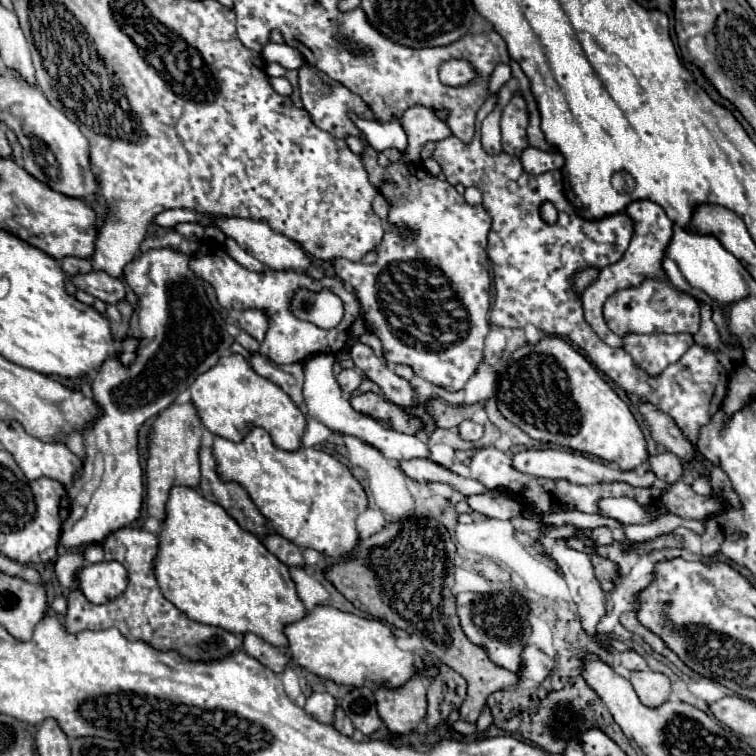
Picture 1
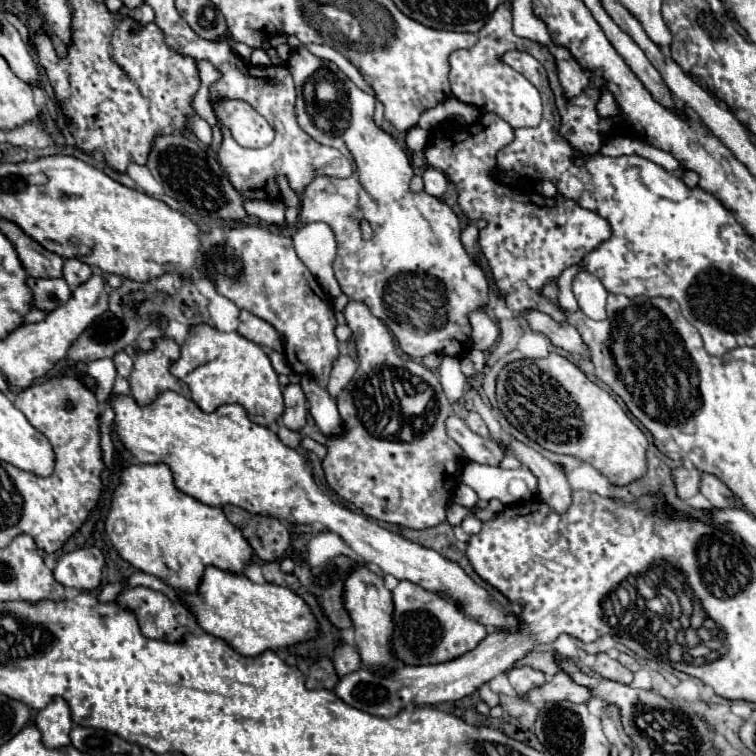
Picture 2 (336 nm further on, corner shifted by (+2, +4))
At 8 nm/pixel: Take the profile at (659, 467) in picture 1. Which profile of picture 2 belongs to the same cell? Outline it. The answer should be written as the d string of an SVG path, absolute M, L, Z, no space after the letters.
M703 474L701 478L701 494L715 506L715 508L731 508L737 504L733 492L715 476Z

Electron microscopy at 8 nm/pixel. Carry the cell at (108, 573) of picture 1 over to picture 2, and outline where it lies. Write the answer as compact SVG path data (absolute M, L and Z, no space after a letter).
M87 546L59 556L53 576L67 588L95 590L101 584L103 564L103 552L95 546Z

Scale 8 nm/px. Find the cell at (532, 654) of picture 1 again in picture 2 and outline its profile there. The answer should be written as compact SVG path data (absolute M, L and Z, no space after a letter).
M523 666L523 668L511 668L507 672L509 676L509 682L511 686L515 688L517 696L523 698L527 692L531 692L533 688L539 688L545 684L545 676L539 672L539 670L533 670L529 666Z

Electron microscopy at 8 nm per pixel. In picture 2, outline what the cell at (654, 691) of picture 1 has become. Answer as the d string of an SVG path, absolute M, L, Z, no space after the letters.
M599 652L597 654L597 660L591 668L595 674L607 678L607 680L615 680L615 682L621 682L621 684L631 684L633 682L633 674L621 666L617 660L609 658L605 652Z

